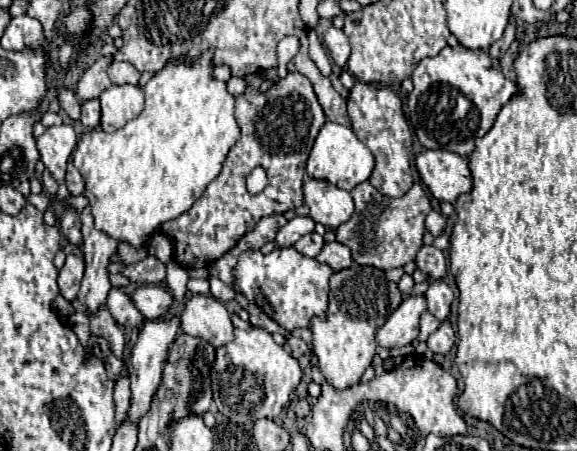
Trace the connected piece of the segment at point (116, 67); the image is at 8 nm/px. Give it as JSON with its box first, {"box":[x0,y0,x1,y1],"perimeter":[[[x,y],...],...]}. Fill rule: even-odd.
{"box":[108,62,140,84],"perimeter":[[[112,62],[108,68],[108,76],[114,84],[136,84],[140,72],[128,62]]]}

